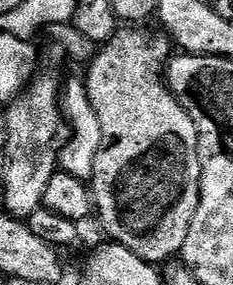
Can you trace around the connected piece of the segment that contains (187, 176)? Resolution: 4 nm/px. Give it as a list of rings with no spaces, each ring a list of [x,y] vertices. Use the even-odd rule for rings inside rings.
[[[126,25],[114,34],[106,43],[97,48],[97,54],[85,68],[84,82],[88,101],[92,101],[92,109],[96,109],[96,117],[100,121],[100,145],[96,149],[94,162],[94,177],[92,180],[92,203],[96,208],[96,219],[102,222],[102,227],[107,231],[109,238],[119,243],[143,261],[153,265],[162,265],[181,252],[184,237],[188,233],[188,225],[192,225],[192,217],[196,213],[198,194],[200,193],[200,157],[198,156],[198,138],[196,129],[192,125],[192,117],[178,103],[178,98],[170,91],[164,82],[164,64],[171,58],[172,43],[169,38],[157,39],[147,28],[142,25]]]

